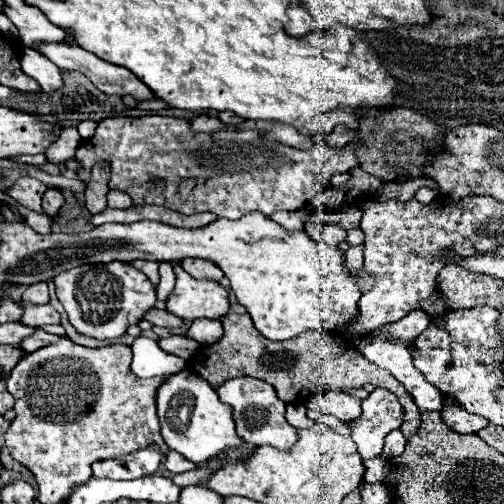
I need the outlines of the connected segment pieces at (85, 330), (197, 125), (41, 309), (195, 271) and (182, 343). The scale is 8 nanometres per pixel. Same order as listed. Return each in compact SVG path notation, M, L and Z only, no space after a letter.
M123 261L73 267L59 273L53 283L57 299L75 331L99 341L111 341L125 335L127 327L137 325L157 301L155 285L139 269Z
M199 115L195 119L191 119L191 127L195 131L215 131L215 129L223 129L225 125L221 121L217 121L215 117L207 117L207 115Z
M19 301L19 305L23 307L23 315L21 315L21 323L25 325L33 325L33 327L43 327L47 323L59 323L59 313L49 305L29 305L25 301Z
M185 259L181 261L181 267L197 277L197 279L211 279L211 281L221 281L223 279L223 273L217 265L213 265L211 261L201 261L201 259Z
M171 335L167 339L161 339L159 347L165 351L165 353L171 353L171 355L177 355L181 359L189 359L195 351L197 351L197 341L185 337L185 335Z

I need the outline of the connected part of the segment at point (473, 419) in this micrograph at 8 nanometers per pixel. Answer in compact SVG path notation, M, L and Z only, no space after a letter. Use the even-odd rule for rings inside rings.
M457 405L457 407L443 407L443 409L441 409L441 415L443 415L445 423L447 423L453 431L463 433L463 435L477 433L477 431L481 431L483 427L489 425L489 421L485 421L485 417L471 415L471 413L467 413L465 409L461 409L461 405Z

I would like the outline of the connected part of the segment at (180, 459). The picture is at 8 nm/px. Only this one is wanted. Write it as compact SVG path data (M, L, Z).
M169 451L169 455L165 457L165 467L167 467L171 473L185 473L185 471L195 469L197 465L191 463L189 459L185 459L183 455L179 455L177 451Z

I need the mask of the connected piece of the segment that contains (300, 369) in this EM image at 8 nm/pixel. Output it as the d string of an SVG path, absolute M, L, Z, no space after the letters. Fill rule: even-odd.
M227 313L221 323L225 327L223 337L211 347L201 347L189 359L189 369L201 375L211 387L221 385L229 377L245 375L269 383L283 403L297 403L323 391L341 391L345 387L363 387L365 383L373 383L375 387L389 389L397 395L405 411L401 433L407 439L417 433L419 409L407 389L391 373L385 373L385 369L377 369L377 365L365 361L365 357L357 353L355 343L345 339L341 333L329 333L327 329L311 329L309 333L301 333L301 337L293 337L289 341L269 341L255 329L249 313Z

